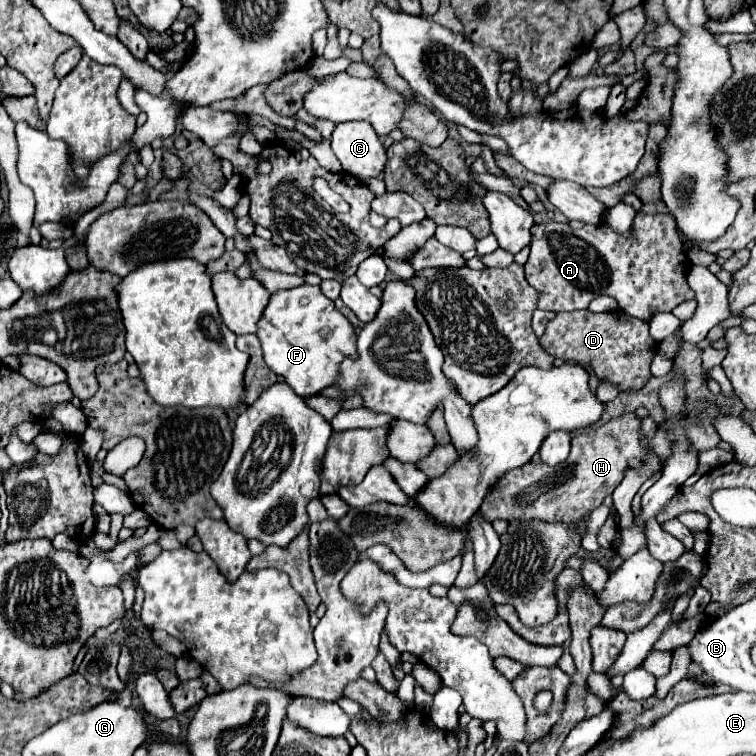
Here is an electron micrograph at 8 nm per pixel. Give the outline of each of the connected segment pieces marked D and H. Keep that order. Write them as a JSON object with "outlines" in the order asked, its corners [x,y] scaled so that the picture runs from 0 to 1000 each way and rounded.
{"outlines":[[[[780,410],[741,413],[725,426],[722,442],[714,447],[714,458],[733,474],[778,479],[791,503],[817,511],[823,519],[839,519],[854,511],[860,503],[860,481],[868,468],[868,450],[857,442],[857,426],[817,413],[783,415]]],[[[825,548],[807,558],[767,574],[757,582],[754,603],[738,614],[725,616],[720,611],[698,611],[688,619],[672,622],[651,648],[646,648],[635,677],[648,688],[720,688],[720,690],[751,690],[762,693],[780,675],[791,672],[804,653],[823,638],[831,622],[833,606],[852,606],[854,593],[847,585],[847,556],[841,548]]]]}

